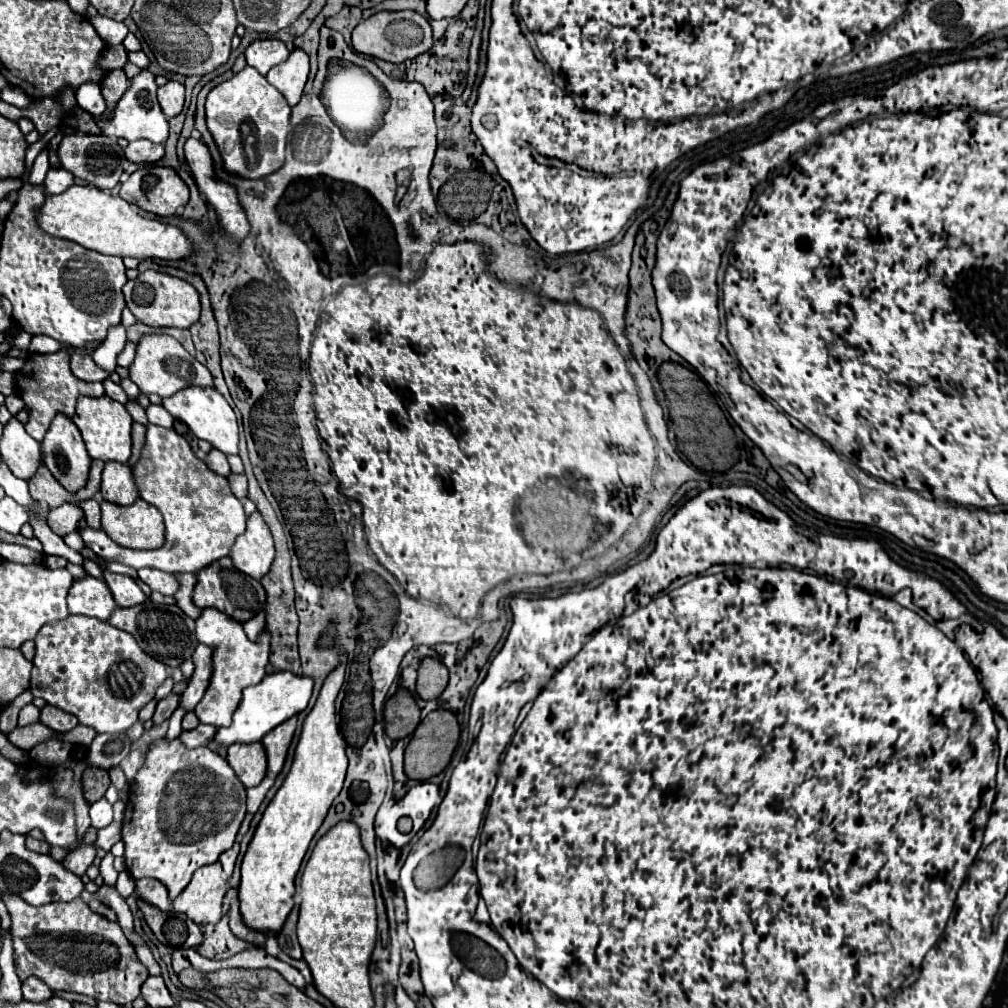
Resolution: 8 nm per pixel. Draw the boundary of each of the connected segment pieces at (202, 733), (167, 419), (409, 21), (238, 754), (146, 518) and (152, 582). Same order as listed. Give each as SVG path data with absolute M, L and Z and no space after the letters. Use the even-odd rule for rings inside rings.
M199 723L199 725L197 725L195 729L191 729L191 731L181 731L179 741L181 741L185 747L189 747L189 749L205 745L205 747L209 747L209 749L213 749L213 751L221 751L221 747L213 747L213 743L209 743L209 739L213 739L213 731L215 731L213 725L203 725L203 723Z
M149 405L147 417L149 417L149 423L161 425L161 427L173 427L173 417L169 415L169 411L165 411L163 405Z
M379 11L369 19L363 19L353 29L353 49L371 57L379 57L389 63L403 63L431 49L433 37L429 21L415 11Z
M235 743L227 751L227 759L245 787L257 787L267 775L267 755L261 743L253 743L253 747Z
M141 497L133 503L133 505L117 505L111 501L101 501L101 525L103 531L119 545L129 547L129 549L157 549L163 545L165 535L163 535L163 517L157 511L157 507L153 507L151 503L143 501Z
M139 569L137 573L139 573L139 579L143 583L147 583L153 591L159 591L163 595L173 595L179 587L173 573L165 573L159 569Z

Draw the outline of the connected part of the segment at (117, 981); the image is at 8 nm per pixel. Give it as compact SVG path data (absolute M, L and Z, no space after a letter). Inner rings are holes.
M5 893L3 899L11 913L15 967L21 981L29 975L37 975L51 989L75 991L123 1007L131 1007L133 999L141 995L141 985L147 981L149 971L141 967L131 943L115 921L93 913L83 899L39 907L29 905L19 895Z

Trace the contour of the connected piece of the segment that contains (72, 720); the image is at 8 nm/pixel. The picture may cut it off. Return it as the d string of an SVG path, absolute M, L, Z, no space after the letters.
M43 707L41 709L41 723L45 723L47 727L51 727L53 731L59 731L59 733L67 733L71 729L75 729L79 725L79 719L71 713L65 713L57 707Z

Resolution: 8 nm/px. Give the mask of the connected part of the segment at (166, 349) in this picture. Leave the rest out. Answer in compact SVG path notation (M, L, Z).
M155 333L143 335L141 341L137 343L137 355L129 367L129 377L141 389L141 393L145 395L157 393L159 397L169 397L191 385L199 387L213 385L213 377L207 371L207 367L201 365L195 357L191 357L177 339L173 339L171 335L155 335Z

